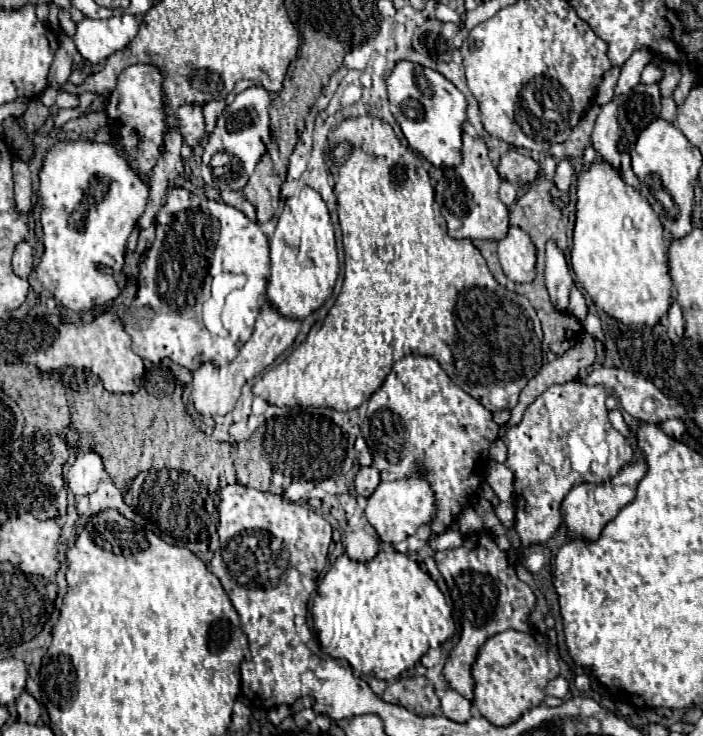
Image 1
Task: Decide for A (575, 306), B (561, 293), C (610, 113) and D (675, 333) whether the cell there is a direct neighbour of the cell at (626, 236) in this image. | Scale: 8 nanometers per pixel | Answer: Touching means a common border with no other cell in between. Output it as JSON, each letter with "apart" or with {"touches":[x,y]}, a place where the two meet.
{"A":{"touches":[581,289]},"B":{"touches":[571,271]},"C":{"touches":[619,174]},"D":{"touches":[668,311]}}

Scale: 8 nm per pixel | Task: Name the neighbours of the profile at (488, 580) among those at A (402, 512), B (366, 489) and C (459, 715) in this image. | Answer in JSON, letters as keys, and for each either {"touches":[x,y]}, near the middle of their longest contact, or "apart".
{"A":"apart","B":"apart","C":{"touches":[460,693]}}

